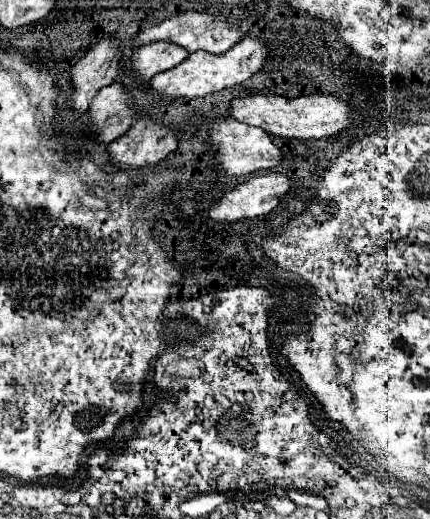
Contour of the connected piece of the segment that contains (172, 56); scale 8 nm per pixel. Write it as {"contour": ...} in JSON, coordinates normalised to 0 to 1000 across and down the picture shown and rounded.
{"contour":[[[360,79],[351,87],[323,91],[305,110],[309,118],[305,125],[309,125],[309,141],[337,160],[356,145],[379,141],[430,114],[435,114],[435,98],[426,98],[426,91],[407,91],[407,83]]]}

